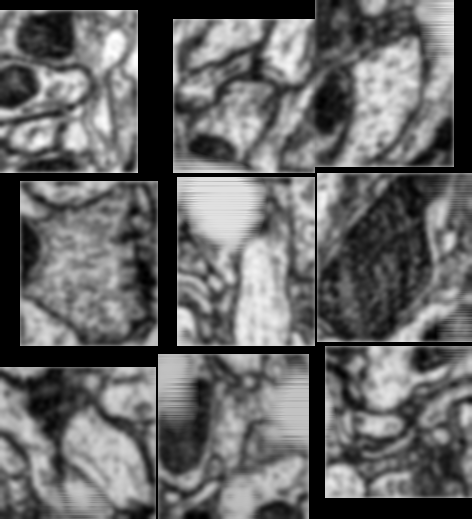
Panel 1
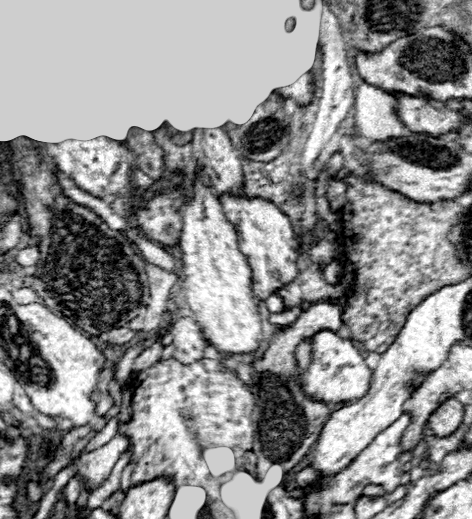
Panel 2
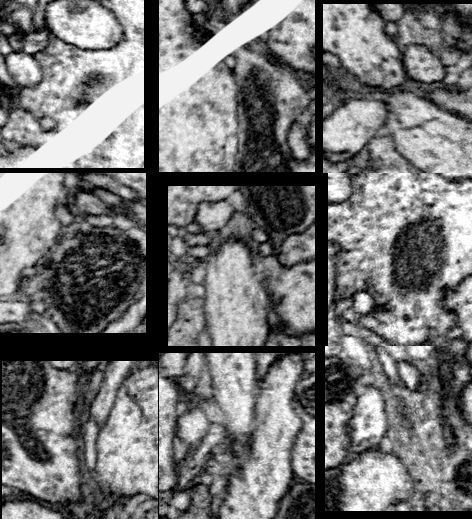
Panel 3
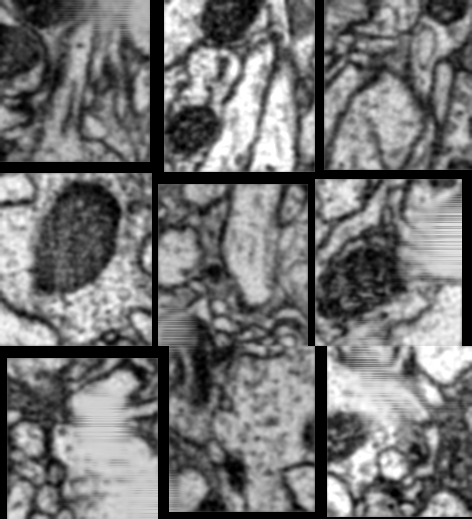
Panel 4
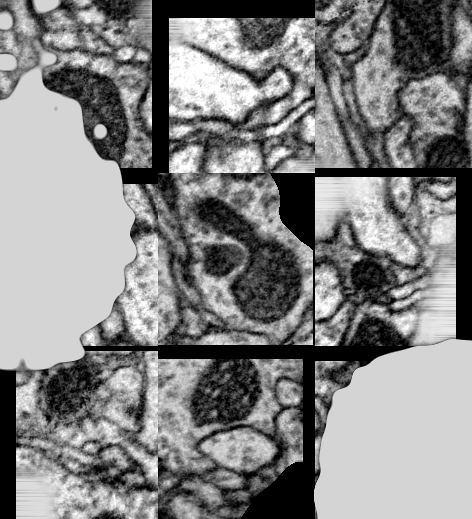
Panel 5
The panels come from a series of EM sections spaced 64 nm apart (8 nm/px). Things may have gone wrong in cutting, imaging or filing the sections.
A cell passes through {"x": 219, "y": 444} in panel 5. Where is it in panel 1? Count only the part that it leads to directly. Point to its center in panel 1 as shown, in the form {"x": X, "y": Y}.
{"x": 339, "y": 485}

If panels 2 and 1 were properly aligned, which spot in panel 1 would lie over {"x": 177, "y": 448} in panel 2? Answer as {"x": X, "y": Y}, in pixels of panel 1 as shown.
{"x": 290, "y": 463}

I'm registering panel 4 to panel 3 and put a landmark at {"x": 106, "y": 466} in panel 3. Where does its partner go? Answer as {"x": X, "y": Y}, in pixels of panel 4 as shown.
{"x": 424, "y": 106}

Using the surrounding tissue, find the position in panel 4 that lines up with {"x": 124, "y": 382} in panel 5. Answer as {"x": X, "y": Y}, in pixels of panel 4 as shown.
{"x": 413, "y": 302}

